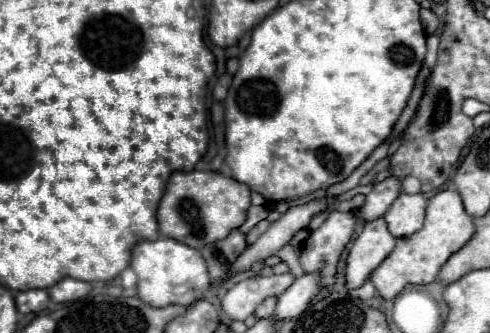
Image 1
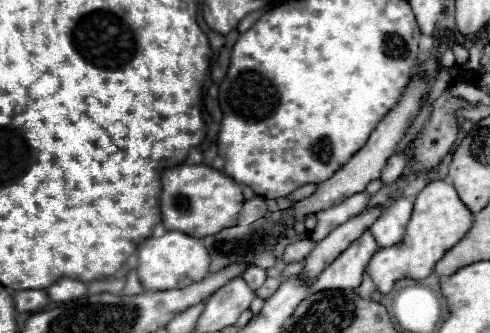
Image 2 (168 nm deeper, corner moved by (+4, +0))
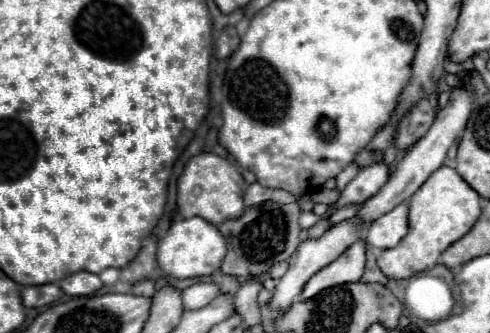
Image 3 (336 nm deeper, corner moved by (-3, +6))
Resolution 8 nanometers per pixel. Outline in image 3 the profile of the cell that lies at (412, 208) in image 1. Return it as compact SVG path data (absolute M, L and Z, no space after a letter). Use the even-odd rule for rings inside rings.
M408 204L396 206L392 212L374 220L366 232L368 246L386 250L394 248L408 234Z

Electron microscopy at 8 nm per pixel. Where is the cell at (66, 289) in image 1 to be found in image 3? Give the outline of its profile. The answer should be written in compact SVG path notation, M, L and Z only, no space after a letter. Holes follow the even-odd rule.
M76 272L76 274L66 276L58 286L68 296L90 296L90 294L94 294L102 286L102 282L100 282L98 274L92 274L92 272Z

